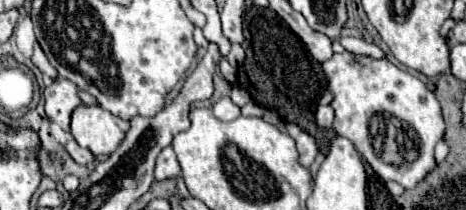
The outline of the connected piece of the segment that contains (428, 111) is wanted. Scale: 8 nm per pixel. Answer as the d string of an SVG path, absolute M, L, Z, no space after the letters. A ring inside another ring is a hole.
M351 52L335 54L331 60L323 62L323 72L329 80L329 90L335 94L331 106L335 108L335 122L333 130L339 136L349 138L357 152L371 164L371 168L383 178L401 184L403 188L415 188L437 164L435 164L435 144L443 138L445 122L441 116L441 106L433 92L425 88L425 84L411 76L409 72L399 70L389 60L375 60L371 56L357 56ZM391 112L393 118L407 122L411 130L415 130L419 144L417 154L403 158L401 164L389 164L381 156L377 156L373 148L371 136L371 120L377 114Z

